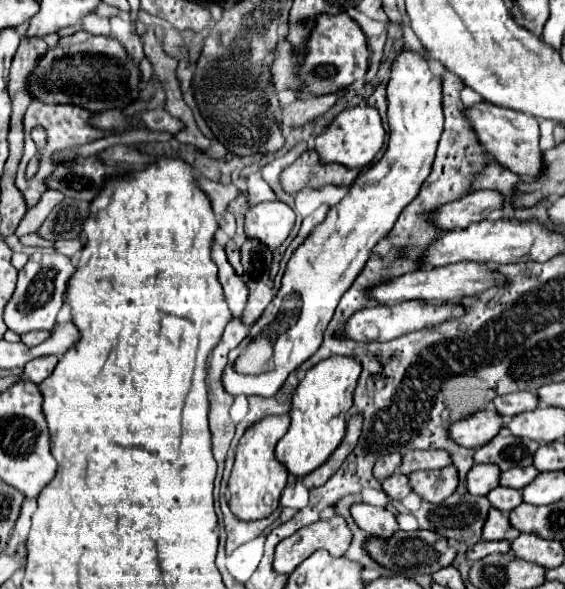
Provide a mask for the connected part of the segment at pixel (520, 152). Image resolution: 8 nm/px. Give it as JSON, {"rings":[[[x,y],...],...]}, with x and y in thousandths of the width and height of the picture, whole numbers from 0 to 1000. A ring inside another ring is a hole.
{"rings":[[[846,175],[825,188],[835,205],[835,216],[846,226],[846,239],[853,250],[878,267],[881,277],[899,284],[906,294],[920,301],[956,301],[963,294],[963,263],[956,253],[956,216],[949,199],[935,199],[927,192],[913,192],[906,185],[885,185],[878,178]]]}

